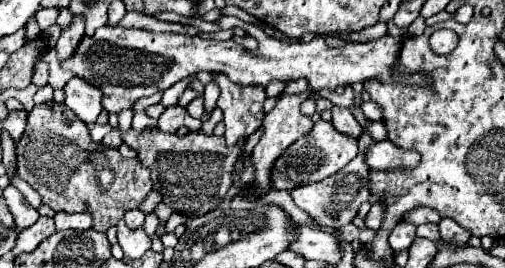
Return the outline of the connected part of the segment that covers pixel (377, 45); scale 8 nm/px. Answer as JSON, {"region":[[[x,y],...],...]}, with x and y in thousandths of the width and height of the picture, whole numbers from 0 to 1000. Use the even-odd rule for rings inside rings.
{"region":[[[440,60],[430,86],[438,108],[459,104],[465,97],[483,108],[489,127],[509,146],[509,183],[505,190],[489,190],[481,168],[465,160],[461,146],[453,153],[426,153],[426,146],[398,146],[398,138],[378,138],[378,131],[354,131],[354,123],[303,123],[303,116],[287,116],[287,108],[244,108],[244,101],[220,101],[208,93],[200,108],[188,116],[184,138],[164,138],[164,153],[156,160],[152,190],[125,228],[125,257],[129,265],[145,265],[152,287],[192,317],[204,340],[204,407],[212,407],[216,422],[240,422],[244,407],[263,407],[267,377],[279,362],[295,362],[311,340],[327,340],[339,317],[347,317],[350,302],[378,287],[382,272],[394,265],[410,265],[410,272],[446,272],[461,310],[473,317],[517,317],[525,325],[533,302],[549,295],[549,302],[588,302],[588,295],[608,295],[612,325],[628,332],[663,332],[671,317],[683,310],[707,310],[707,302],[723,302],[735,287],[750,287],[754,302],[778,302],[778,295],[794,295],[806,310],[830,310],[842,302],[838,280],[782,280],[778,272],[778,243],[786,235],[786,198],[790,198],[790,160],[786,146],[778,146],[774,131],[758,131],[754,146],[731,153],[731,160],[683,160],[671,175],[648,175],[648,160],[640,153],[640,138],[624,138],[612,160],[564,160],[552,146],[533,138],[517,101],[501,90],[485,86],[463,60]]]}

